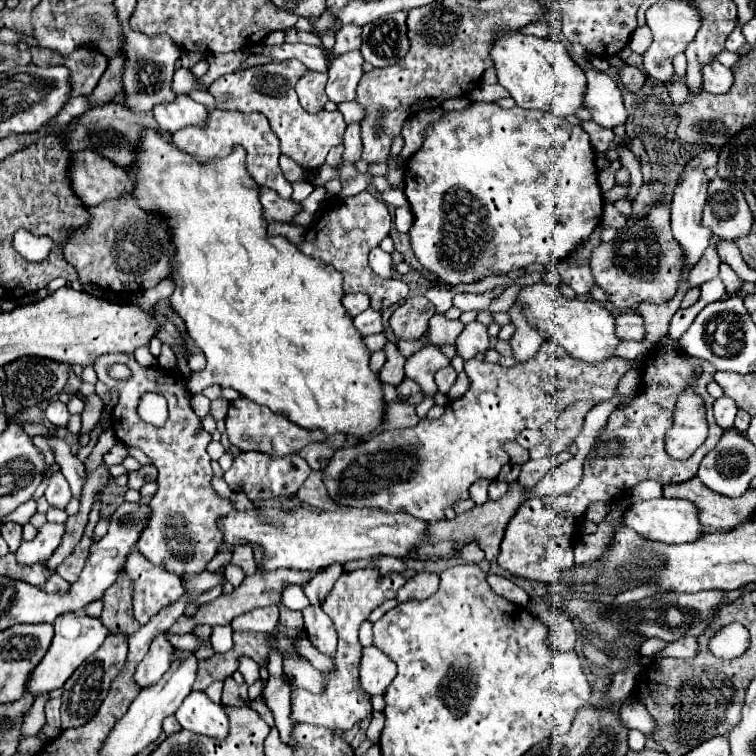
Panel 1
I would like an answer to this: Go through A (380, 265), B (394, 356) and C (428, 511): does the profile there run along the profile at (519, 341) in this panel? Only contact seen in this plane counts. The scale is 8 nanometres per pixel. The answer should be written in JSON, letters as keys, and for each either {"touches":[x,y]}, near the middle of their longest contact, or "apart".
{"A":"apart","B":"apart","C":{"touches":[532,358]}}

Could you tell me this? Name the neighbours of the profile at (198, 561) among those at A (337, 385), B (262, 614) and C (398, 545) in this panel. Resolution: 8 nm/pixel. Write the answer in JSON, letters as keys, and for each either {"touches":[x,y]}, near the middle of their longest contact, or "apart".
{"A":{"touches":[187,388]},"B":"apart","C":{"touches":[219,528]}}

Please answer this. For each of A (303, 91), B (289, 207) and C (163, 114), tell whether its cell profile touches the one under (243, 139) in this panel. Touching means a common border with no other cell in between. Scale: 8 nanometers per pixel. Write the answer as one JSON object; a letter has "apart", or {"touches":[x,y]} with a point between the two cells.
{"A":"apart","B":{"touches":[275,192]},"C":{"touches":[193,126]}}

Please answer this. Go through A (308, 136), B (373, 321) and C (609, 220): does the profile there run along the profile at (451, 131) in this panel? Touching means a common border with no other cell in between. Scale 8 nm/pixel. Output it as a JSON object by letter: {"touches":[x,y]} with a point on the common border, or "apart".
{"A":"apart","B":"apart","C":{"touches":[602,213]}}

